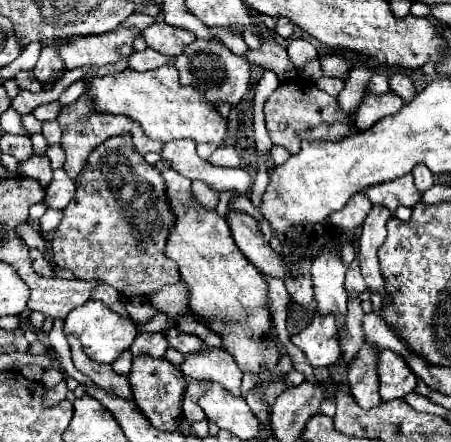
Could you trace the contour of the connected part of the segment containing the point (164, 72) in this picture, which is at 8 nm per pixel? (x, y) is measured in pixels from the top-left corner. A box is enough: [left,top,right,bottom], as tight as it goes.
[82,66,228,146]

